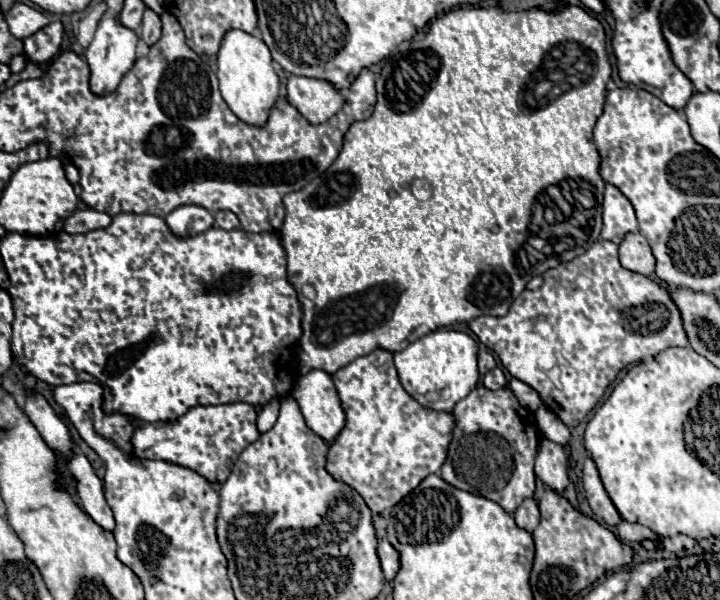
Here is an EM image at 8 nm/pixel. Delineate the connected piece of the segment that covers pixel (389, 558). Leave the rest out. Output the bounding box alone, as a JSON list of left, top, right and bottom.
[378,528,400,582]

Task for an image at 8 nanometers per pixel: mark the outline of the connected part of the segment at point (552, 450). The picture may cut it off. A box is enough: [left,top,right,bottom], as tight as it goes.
[534,438,568,492]

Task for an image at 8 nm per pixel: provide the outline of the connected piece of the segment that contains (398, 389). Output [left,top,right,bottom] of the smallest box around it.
[328,350,454,514]

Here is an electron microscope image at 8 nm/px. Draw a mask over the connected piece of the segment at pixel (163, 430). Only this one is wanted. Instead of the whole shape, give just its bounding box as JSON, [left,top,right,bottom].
[132,402,258,484]

